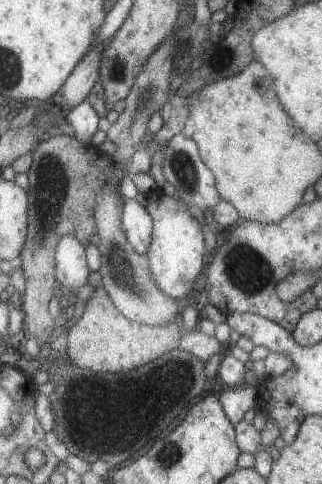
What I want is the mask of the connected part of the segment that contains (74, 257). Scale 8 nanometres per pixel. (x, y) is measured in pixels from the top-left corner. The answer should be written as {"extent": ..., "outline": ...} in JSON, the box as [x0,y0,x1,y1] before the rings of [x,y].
{"extent":[55,236,91,288],"outline":[[[63,236],[55,252],[57,281],[68,288],[82,288],[88,284],[91,270],[87,263],[86,246],[75,236]]]}

